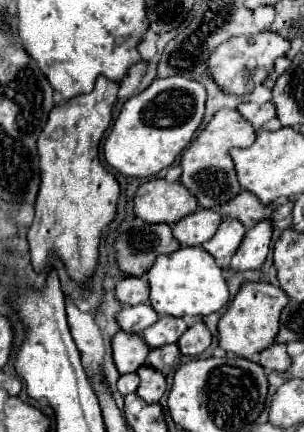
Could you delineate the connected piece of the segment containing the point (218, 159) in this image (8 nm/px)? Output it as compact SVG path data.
M220 109L210 123L200 131L194 139L192 145L182 151L180 157L180 167L182 167L182 177L180 183L198 199L198 203L206 209L216 209L224 201L230 201L238 191L240 185L236 181L236 171L232 165L232 159L228 155L228 149L232 147L250 147L256 139L256 131L244 121L244 117L236 109Z

